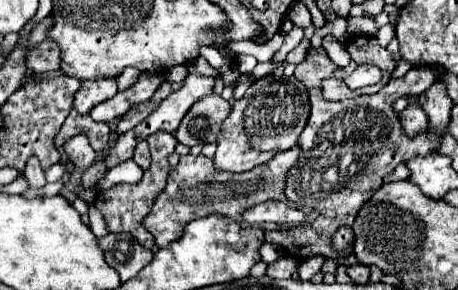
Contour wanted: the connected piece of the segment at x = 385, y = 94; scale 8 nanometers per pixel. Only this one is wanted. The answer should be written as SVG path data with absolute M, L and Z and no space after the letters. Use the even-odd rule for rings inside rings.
M317 48L311 52L303 64L297 66L295 78L305 84L309 92L311 102L311 114L307 120L305 130L299 136L299 148L301 156L293 164L293 168L287 174L285 194L295 194L295 180L311 180L305 190L305 182L301 188L303 202L313 204L319 210L319 218L311 224L303 224L289 230L275 230L265 232L265 242L279 246L287 256L293 256L295 260L307 260L311 256L323 256L325 260L337 260L341 256L353 254L353 246L345 250L335 250L331 246L333 234L341 226L351 226L355 222L357 212L361 206L373 196L373 192L383 184L383 178L393 172L399 164L415 158L415 156L427 156L437 152L441 136L433 134L431 130L425 130L413 138L405 134L405 128L401 126L399 116L393 110L393 102L401 98L401 86L413 86L413 80L427 80L427 72L433 72L427 66L411 68L405 76L393 78L385 88L381 88L373 96L361 96L353 100L343 102L329 102L321 96L321 80L323 76L331 76L339 66L331 62L325 48ZM313 184L317 184L313 192ZM311 188L311 192L309 192ZM321 196L321 198L313 198Z

